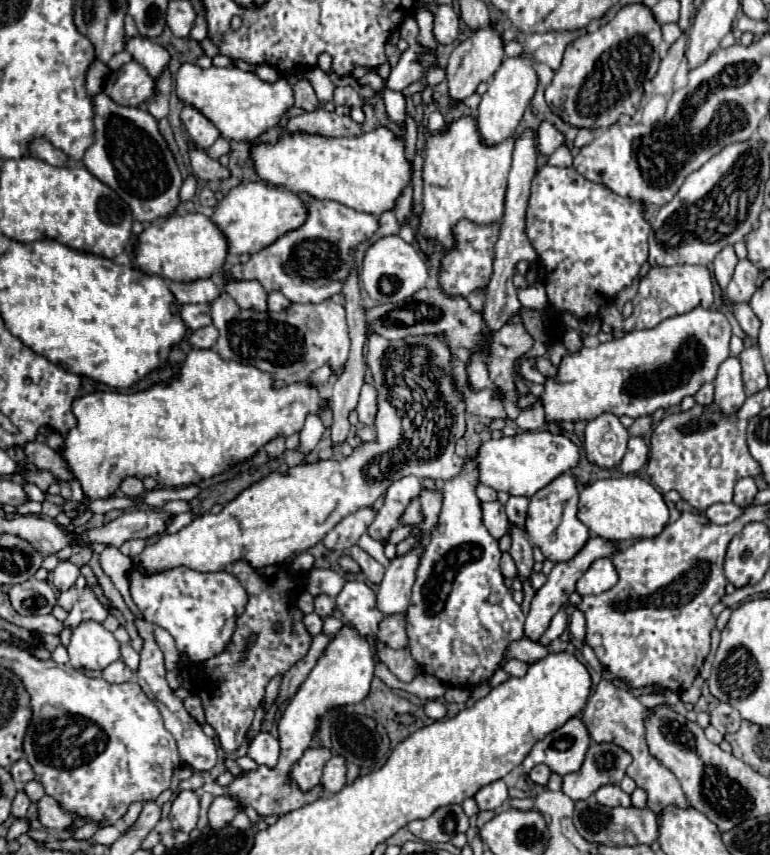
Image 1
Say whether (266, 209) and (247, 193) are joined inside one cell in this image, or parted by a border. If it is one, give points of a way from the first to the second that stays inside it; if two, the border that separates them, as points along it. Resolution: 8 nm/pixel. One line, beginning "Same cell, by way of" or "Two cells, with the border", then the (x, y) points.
Same cell, by way of (257, 202)

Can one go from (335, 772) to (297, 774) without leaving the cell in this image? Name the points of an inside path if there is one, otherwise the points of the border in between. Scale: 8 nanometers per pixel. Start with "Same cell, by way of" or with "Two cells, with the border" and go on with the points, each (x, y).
Two cells, with the border (320, 785), (320, 779), (323, 773), (323, 768), (325, 767), (325, 764), (332, 758), (333, 752)

